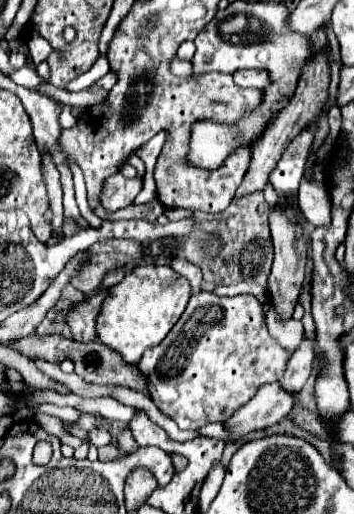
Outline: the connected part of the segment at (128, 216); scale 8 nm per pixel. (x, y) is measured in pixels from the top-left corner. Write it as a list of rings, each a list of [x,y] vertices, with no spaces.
[[[155,198],[146,204],[131,204],[113,213],[107,211],[99,205],[94,210],[94,213],[102,220],[117,221],[142,219],[150,223],[154,223],[157,221],[158,217],[164,213],[164,210],[165,206],[162,205],[157,198]]]

